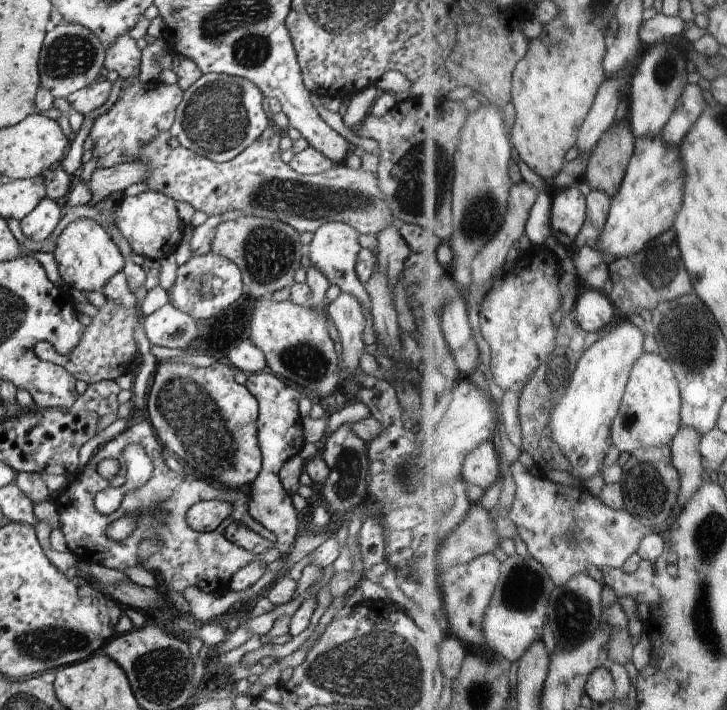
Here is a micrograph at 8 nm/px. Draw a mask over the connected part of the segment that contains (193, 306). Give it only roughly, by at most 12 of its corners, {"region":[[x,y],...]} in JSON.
{"region":[[210,252],[179,266],[170,303],[199,320],[244,291],[238,266]]}

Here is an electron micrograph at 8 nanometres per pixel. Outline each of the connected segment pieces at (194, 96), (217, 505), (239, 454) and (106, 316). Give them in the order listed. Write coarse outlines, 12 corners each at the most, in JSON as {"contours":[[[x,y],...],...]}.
{"contours":[[[203,74],[169,131],[184,148],[228,162],[268,127],[247,78]],[[202,500],[186,520],[198,531],[220,525],[232,512],[228,502]],[[160,360],[145,403],[167,454],[245,491],[258,402],[234,367]],[[106,299],[70,354],[36,342],[44,361],[91,385],[134,364],[135,308]]]}

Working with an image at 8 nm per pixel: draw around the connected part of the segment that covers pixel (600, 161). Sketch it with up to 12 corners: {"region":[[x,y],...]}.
{"region":[[632,121],[608,131],[585,181],[612,200],[637,153]]}

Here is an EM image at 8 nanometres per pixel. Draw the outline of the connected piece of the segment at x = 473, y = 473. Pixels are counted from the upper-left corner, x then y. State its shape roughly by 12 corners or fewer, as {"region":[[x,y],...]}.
{"region":[[482,443],[465,462],[464,483],[502,481],[500,449]]}

